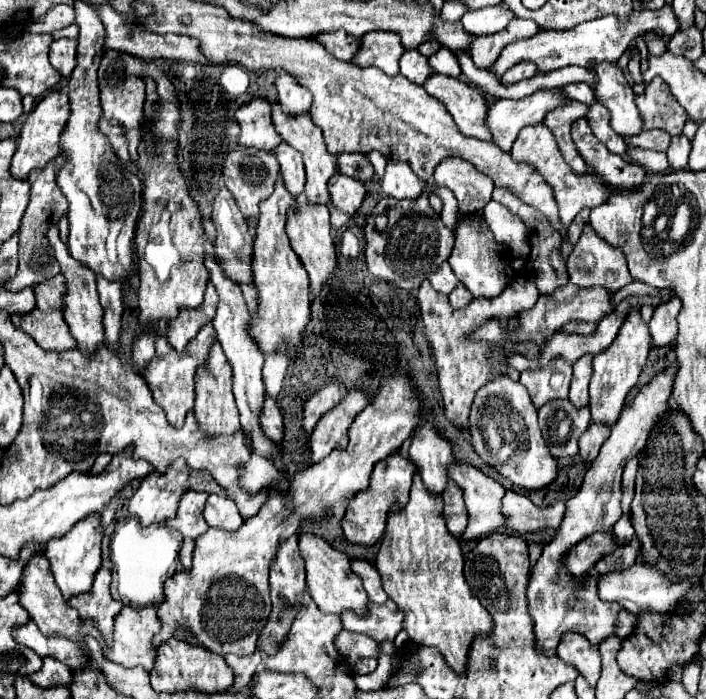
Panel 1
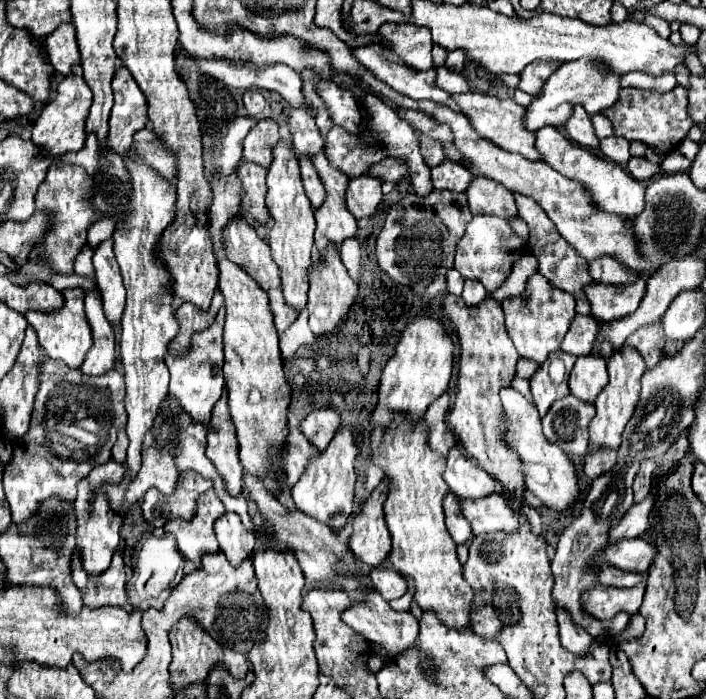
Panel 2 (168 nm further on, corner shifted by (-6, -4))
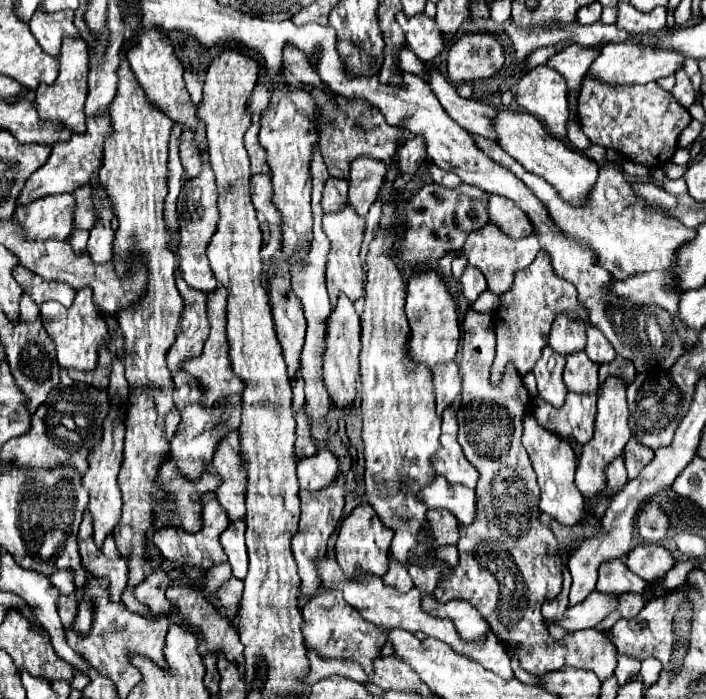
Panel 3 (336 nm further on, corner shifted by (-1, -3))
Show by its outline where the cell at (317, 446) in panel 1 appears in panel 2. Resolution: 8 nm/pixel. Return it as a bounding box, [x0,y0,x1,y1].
[292,426,360,530]

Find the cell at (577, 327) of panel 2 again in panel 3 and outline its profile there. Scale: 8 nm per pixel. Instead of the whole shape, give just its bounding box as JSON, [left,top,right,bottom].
[549,315,585,355]

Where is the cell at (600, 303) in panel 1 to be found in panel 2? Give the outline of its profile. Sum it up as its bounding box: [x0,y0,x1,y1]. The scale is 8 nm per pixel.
[584,278,644,322]

